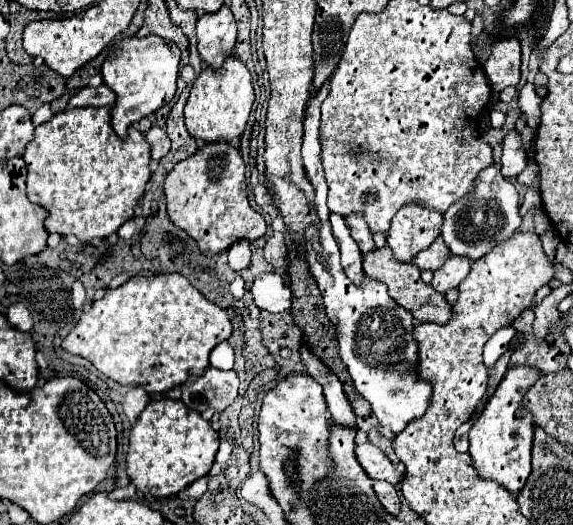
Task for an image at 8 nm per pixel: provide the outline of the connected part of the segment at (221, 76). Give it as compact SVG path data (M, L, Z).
M228 56L226 64L214 72L212 68L206 68L196 82L192 84L190 98L184 108L184 122L192 138L204 140L204 142L232 142L242 136L250 110L254 104L254 88L248 68Z

